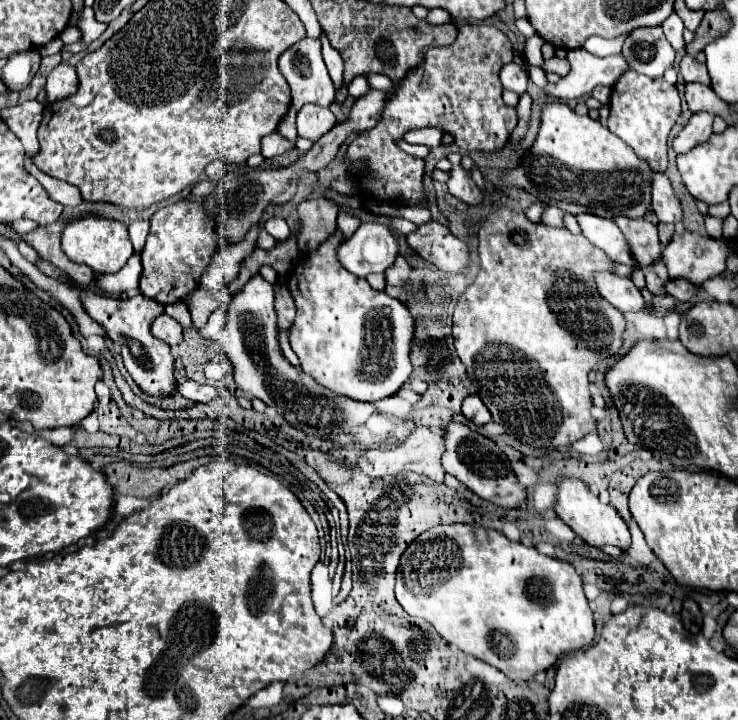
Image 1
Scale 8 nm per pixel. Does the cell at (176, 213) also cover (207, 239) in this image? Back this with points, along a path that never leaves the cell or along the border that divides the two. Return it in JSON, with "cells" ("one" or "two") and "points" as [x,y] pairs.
{"cells":"one","points":[[192,205]]}

